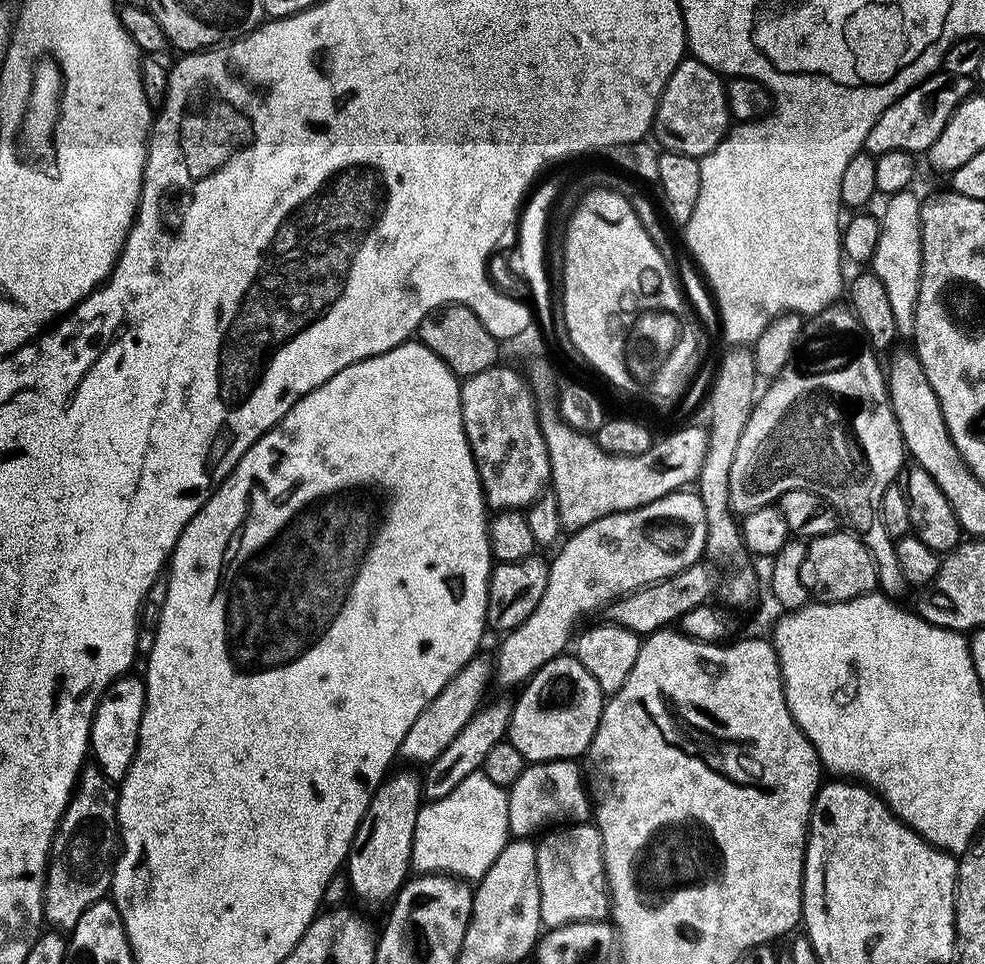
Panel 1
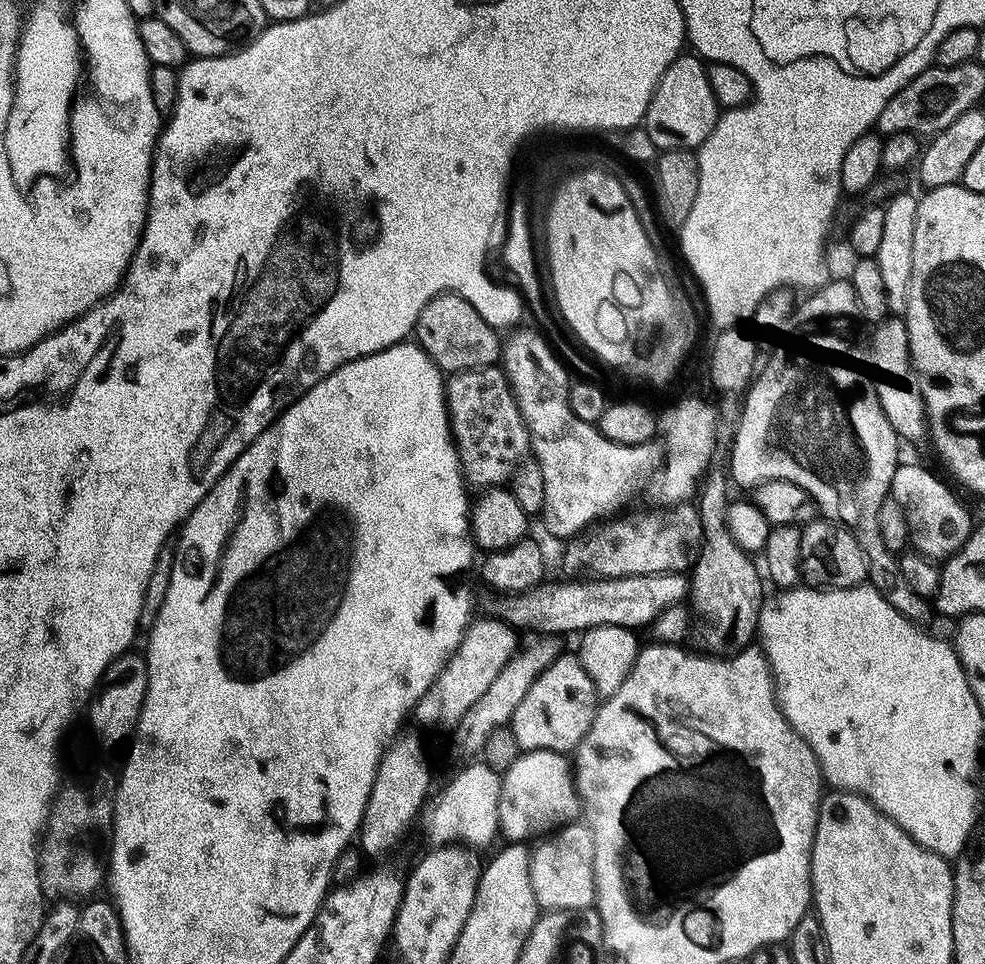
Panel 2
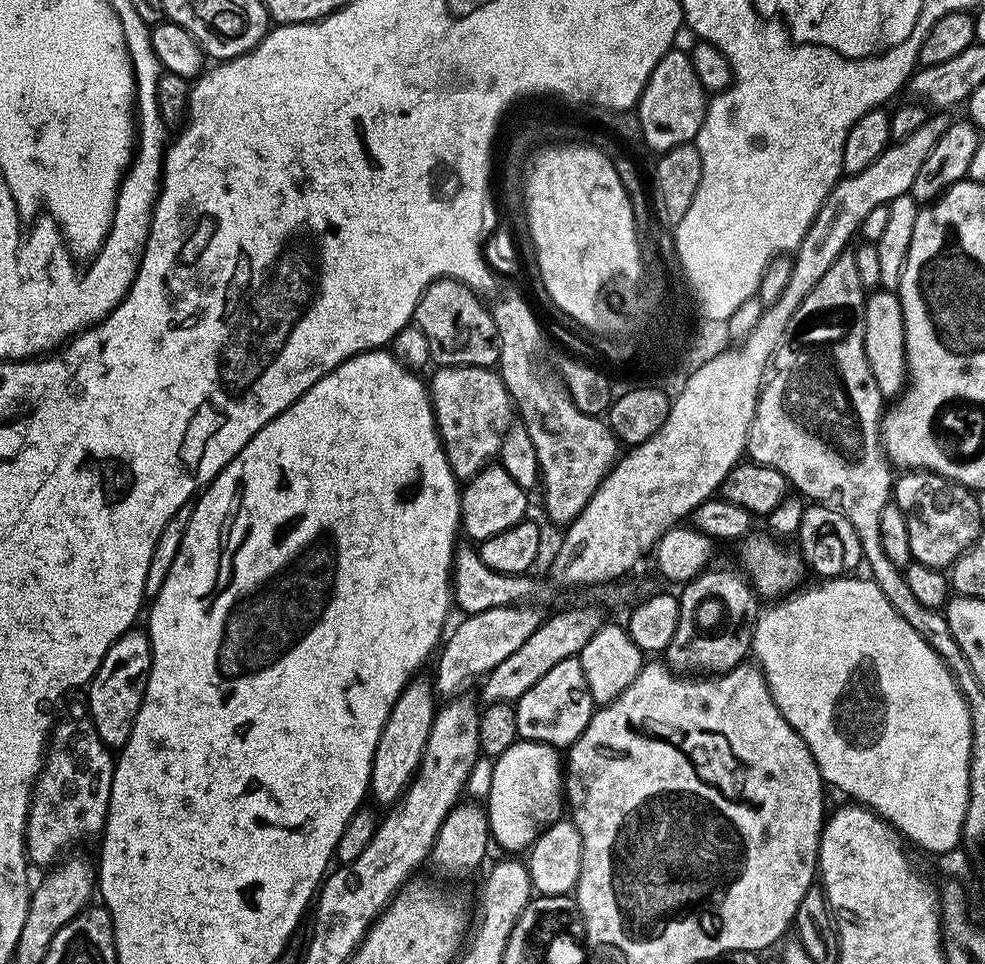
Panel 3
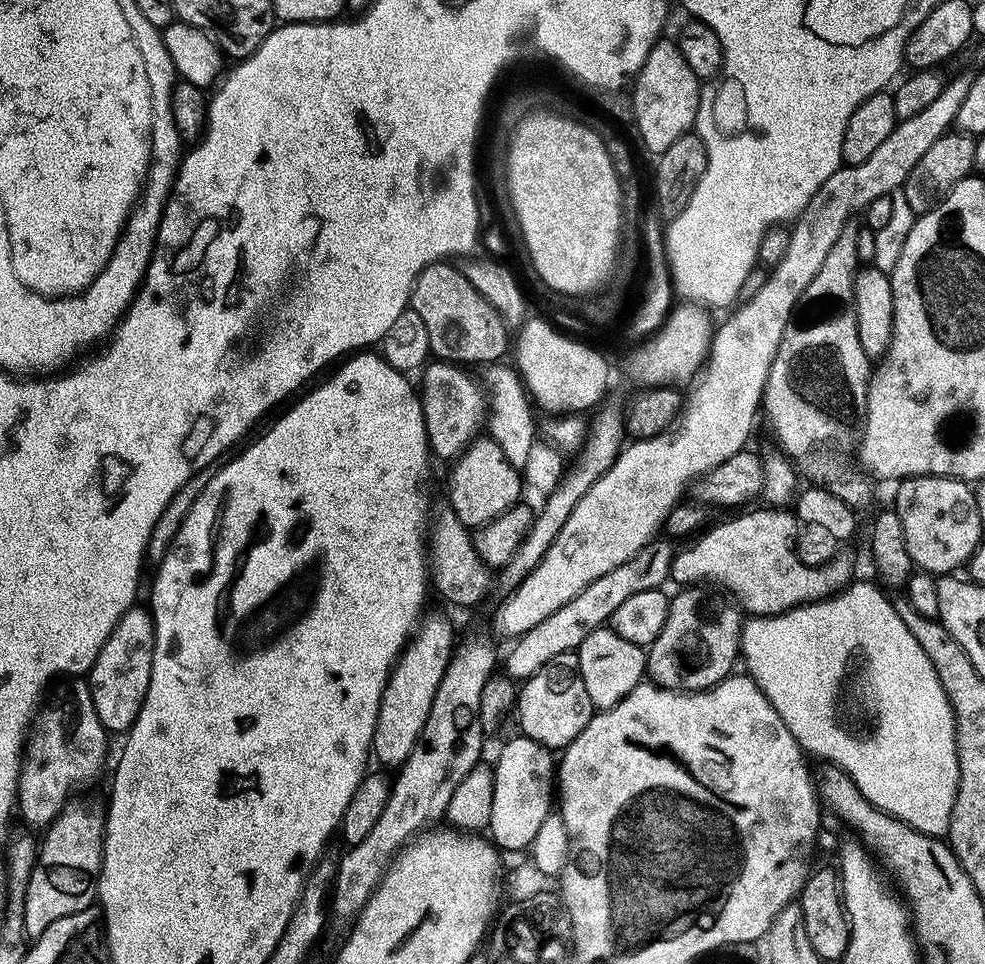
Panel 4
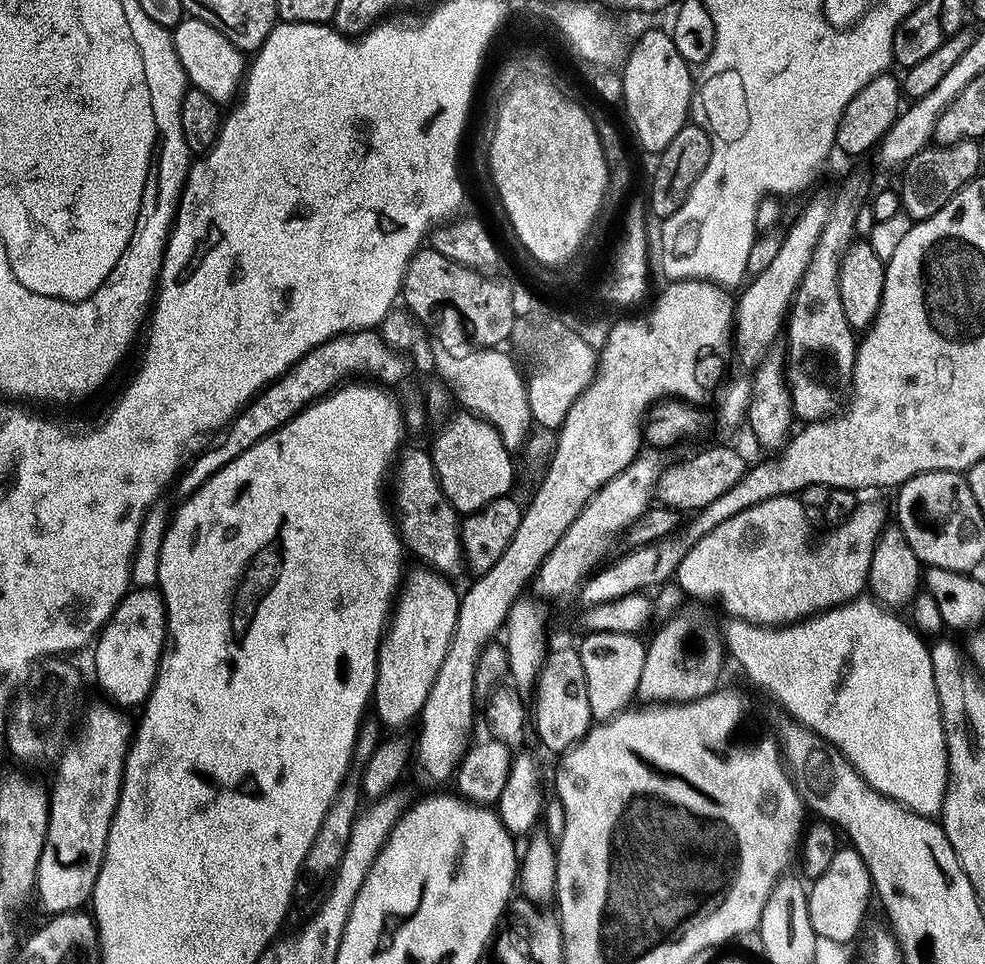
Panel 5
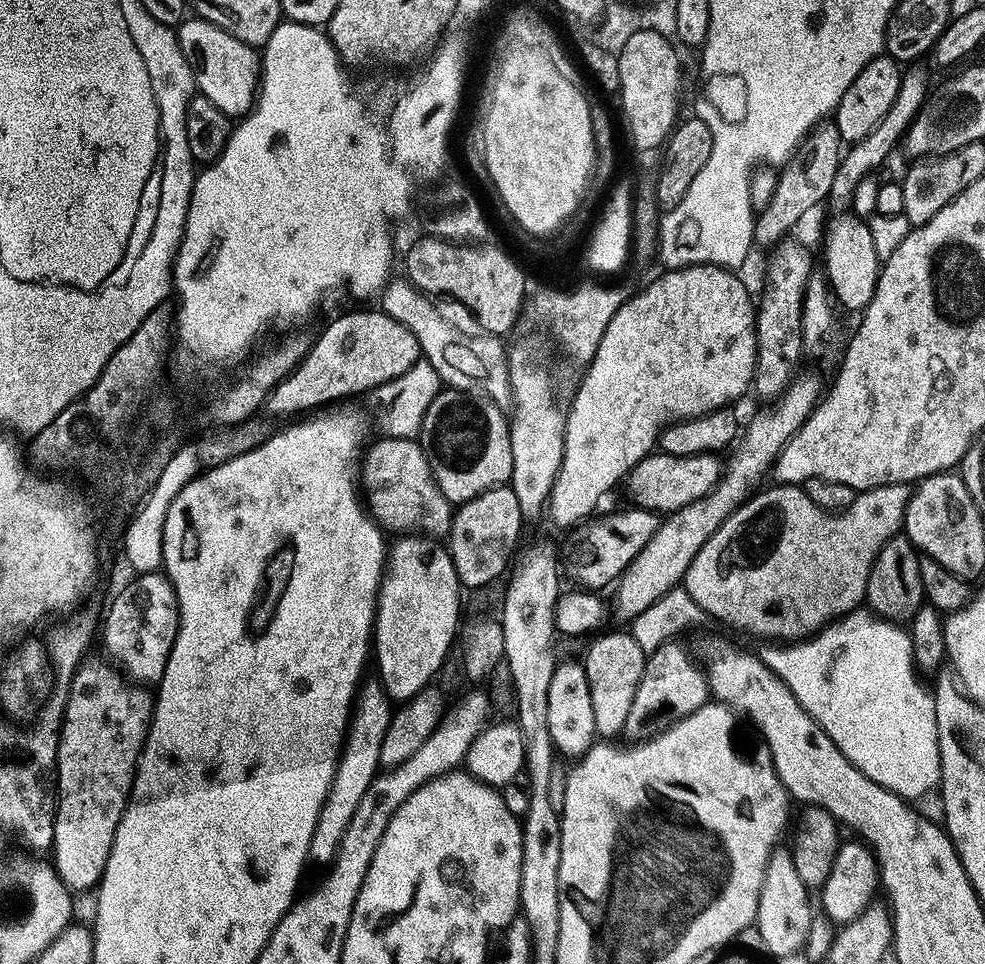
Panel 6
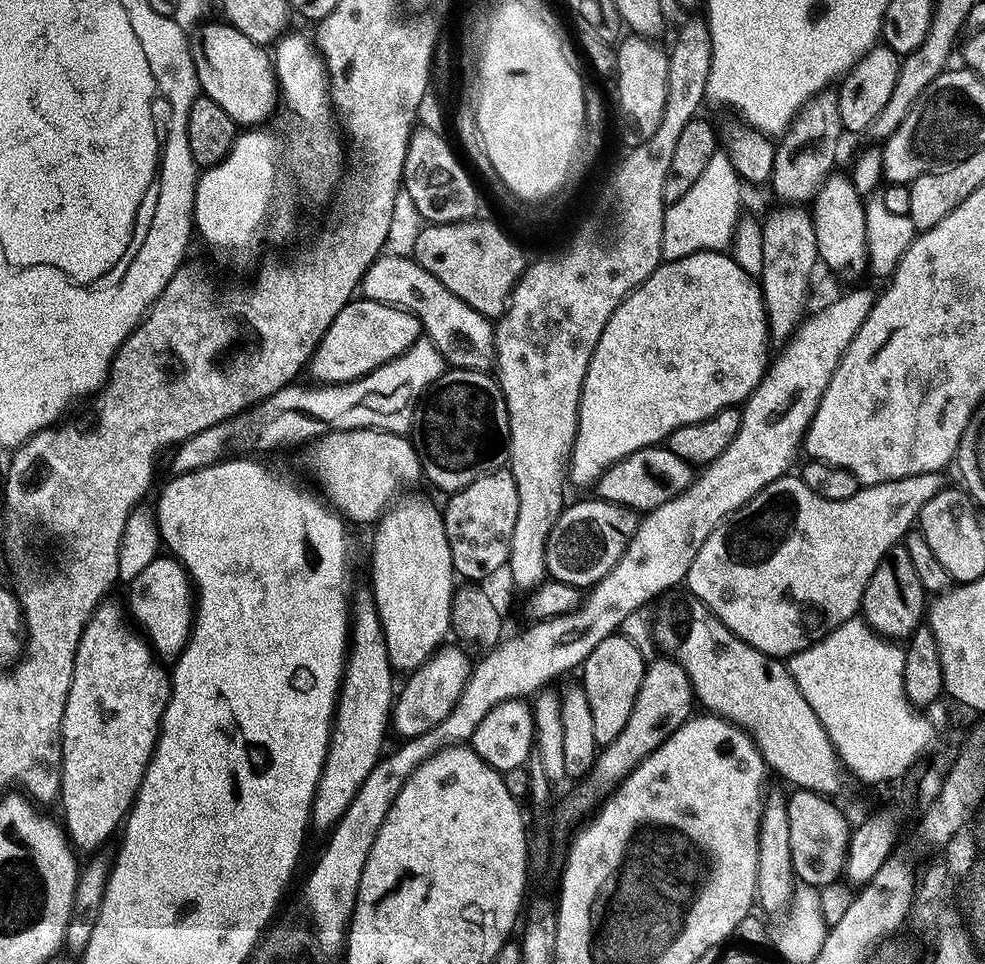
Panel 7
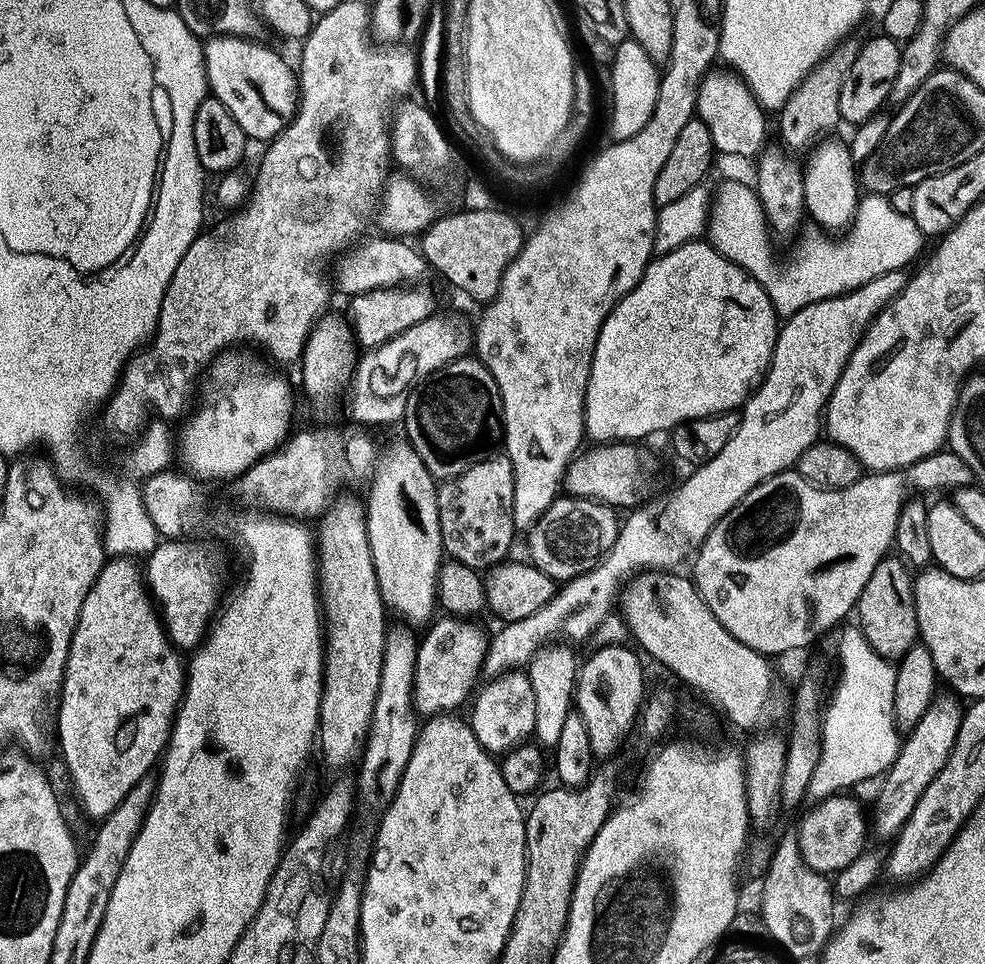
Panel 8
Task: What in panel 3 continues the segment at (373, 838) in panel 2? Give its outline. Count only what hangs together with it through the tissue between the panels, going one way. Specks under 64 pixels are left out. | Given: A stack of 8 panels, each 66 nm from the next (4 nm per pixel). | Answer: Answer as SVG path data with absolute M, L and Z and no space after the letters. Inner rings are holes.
M421 678L413 679L407 684L394 702L394 710L390 710L390 718L378 738L378 746L374 750L372 763L372 777L368 783L371 799L376 799L380 804L395 805L396 801L404 795L408 783L416 776L418 766L426 750L426 738L430 738L432 723L438 711L437 693L433 685Z

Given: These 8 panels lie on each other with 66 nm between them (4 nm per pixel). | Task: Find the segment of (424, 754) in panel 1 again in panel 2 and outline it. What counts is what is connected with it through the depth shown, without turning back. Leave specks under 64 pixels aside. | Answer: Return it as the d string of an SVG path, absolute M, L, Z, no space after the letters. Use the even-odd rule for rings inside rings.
M499 618L491 619L473 619L462 642L450 659L445 662L443 670L430 686L430 690L426 690L426 694L422 694L422 698L416 703L414 720L416 716L417 722L422 727L455 729L462 714L466 714L466 710L470 710L470 706L474 706L474 702L478 702L478 698L486 694L490 682L498 678L502 668L510 662L512 656L516 655L518 651L517 629L511 624L505 624Z

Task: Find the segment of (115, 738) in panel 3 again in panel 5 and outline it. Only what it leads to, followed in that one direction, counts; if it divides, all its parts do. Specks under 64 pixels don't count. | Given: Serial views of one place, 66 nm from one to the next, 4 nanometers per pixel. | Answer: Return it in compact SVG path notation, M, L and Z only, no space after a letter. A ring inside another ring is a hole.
M133 587L118 602L118 606L112 611L112 616L100 629L100 634L94 641L96 653L92 656L92 664L96 667L96 680L111 703L124 710L132 710L135 704L136 707L143 705L156 681L156 675L160 669L160 655L164 652L164 640L167 637L168 615L164 609L164 597L155 587Z

